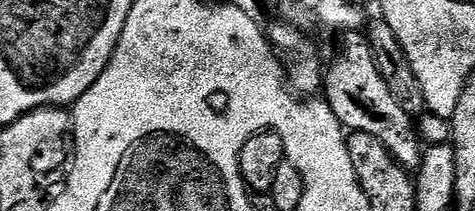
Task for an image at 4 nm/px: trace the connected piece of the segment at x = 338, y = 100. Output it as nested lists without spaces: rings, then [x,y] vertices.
[[[348,32],[344,33],[344,35],[346,34],[345,41],[341,44],[341,64],[337,64],[333,68],[333,84],[326,83],[324,85],[324,99],[339,118],[339,122],[344,124],[350,133],[362,132],[374,136],[404,168],[416,170],[421,164],[423,144],[419,139],[414,117],[407,115],[399,106],[399,102],[395,100],[395,94],[391,94],[391,90],[377,65],[377,55],[373,53],[373,48],[369,45],[368,35],[361,33],[360,36],[357,32]]]

